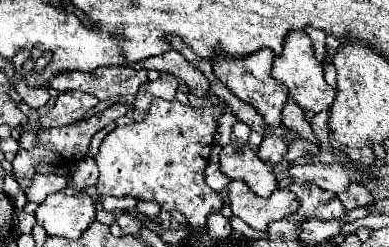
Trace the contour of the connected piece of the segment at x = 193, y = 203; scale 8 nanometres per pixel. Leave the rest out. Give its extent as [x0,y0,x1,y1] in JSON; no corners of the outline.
[97,98,223,228]

